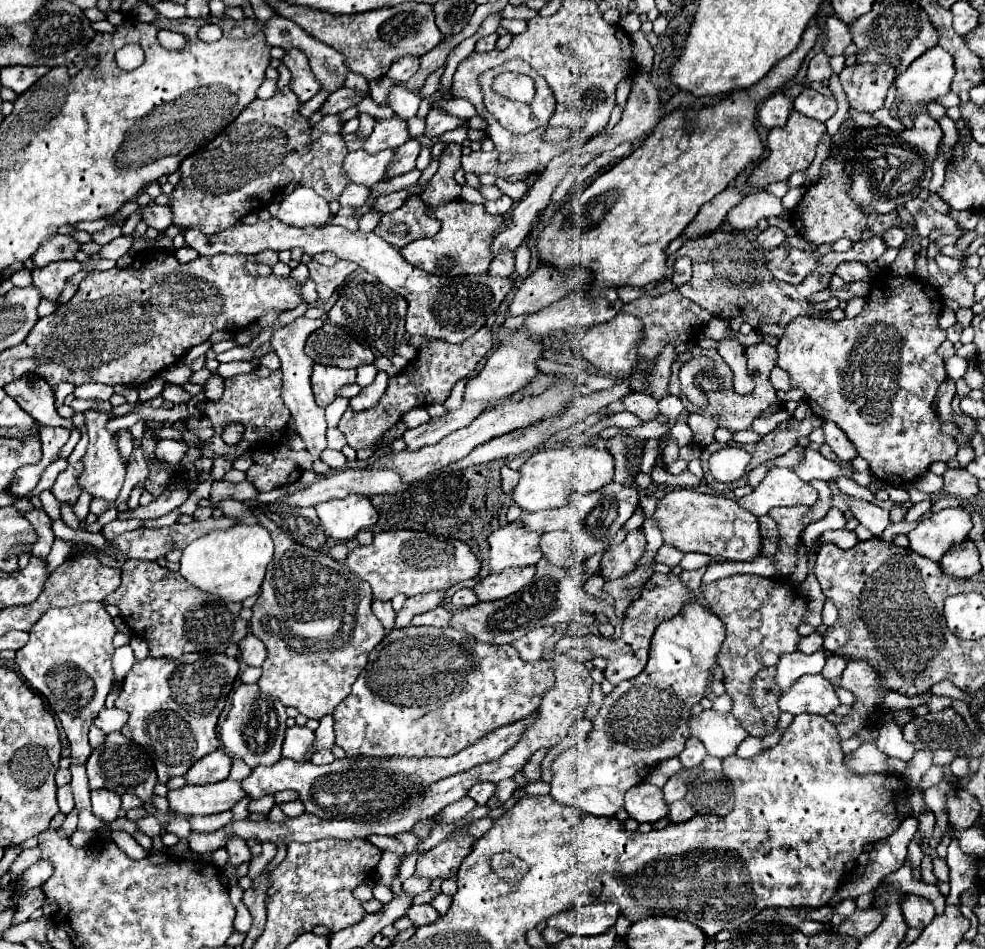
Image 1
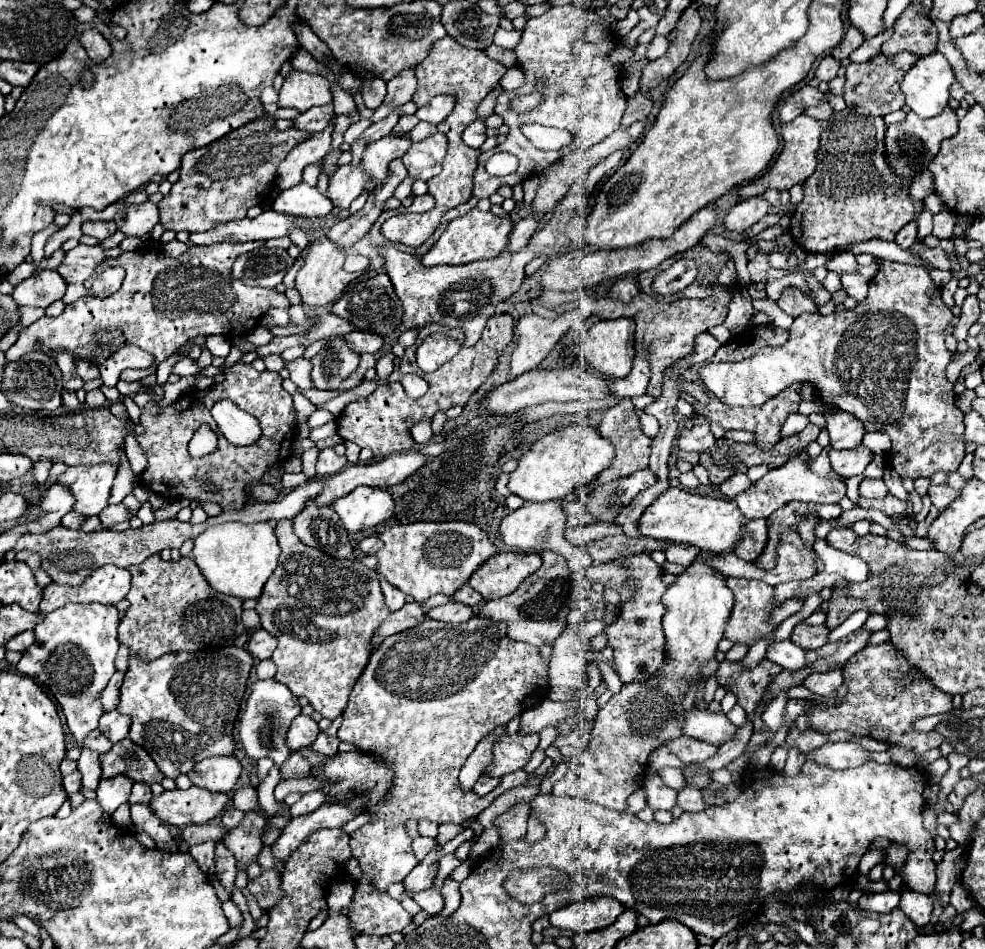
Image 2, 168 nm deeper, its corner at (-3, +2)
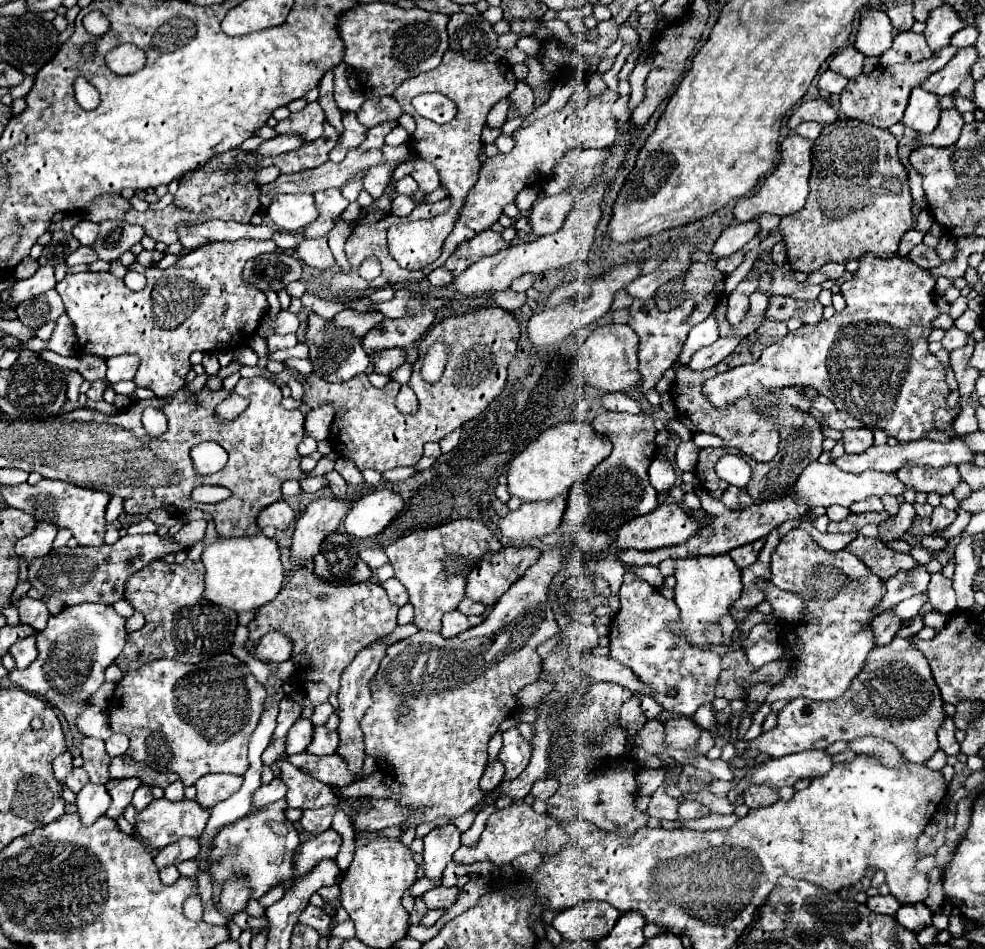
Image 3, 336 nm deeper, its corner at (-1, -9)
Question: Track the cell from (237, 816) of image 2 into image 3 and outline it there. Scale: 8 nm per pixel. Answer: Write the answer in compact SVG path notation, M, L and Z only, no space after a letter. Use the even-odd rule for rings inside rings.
M278 800L262 810L252 812L246 818L224 826L214 836L210 856L202 866L212 874L218 884L222 884L232 874L248 876L252 898L260 898L262 894L266 894L282 878L292 878L292 856L300 846L300 838L296 828L284 816L286 808L286 800Z

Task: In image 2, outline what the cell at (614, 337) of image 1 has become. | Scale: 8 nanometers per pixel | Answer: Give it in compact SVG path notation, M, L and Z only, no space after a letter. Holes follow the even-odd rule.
M608 319L594 323L582 353L592 369L612 379L626 377L634 361L634 321Z

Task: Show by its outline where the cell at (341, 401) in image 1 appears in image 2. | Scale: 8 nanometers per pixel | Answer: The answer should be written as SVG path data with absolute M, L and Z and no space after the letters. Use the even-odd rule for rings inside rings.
M330 421L330 423L322 425L322 427L316 427L316 429L310 433L310 439L312 439L312 441L322 441L322 439L328 439L328 437L332 437L332 435L336 435L336 423L334 423L334 421Z

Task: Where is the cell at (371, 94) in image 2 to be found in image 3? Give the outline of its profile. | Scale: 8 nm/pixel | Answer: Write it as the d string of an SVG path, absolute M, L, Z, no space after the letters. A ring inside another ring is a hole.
M380 96L380 98L368 98L362 108L358 110L358 120L362 126L372 128L378 126L380 122L394 120L402 114L400 106L392 96Z

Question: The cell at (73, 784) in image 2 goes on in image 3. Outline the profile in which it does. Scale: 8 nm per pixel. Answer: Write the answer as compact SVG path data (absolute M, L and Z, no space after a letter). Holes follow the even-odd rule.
M74 768L74 770L68 774L68 778L64 780L64 784L66 784L74 794L78 794L78 792L82 790L82 786L88 784L88 774L86 774L86 770L84 770L84 768Z

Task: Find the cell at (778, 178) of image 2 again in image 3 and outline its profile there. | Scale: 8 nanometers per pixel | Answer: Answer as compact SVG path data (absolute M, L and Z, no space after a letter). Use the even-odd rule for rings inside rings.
M792 134L792 136L784 138L784 142L780 144L780 154L782 154L780 164L764 180L762 188L752 198L742 198L742 200L736 202L736 206L734 206L736 220L740 220L740 222L756 220L764 212L786 216L786 214L798 212L804 206L804 200L806 200L808 192L810 192L808 178L810 178L810 168L812 168L812 162L810 162L810 158L812 158L812 142L808 138Z

